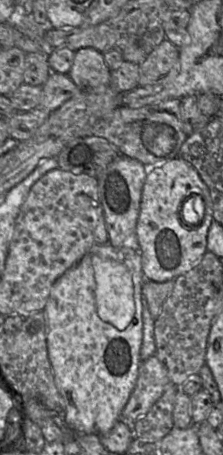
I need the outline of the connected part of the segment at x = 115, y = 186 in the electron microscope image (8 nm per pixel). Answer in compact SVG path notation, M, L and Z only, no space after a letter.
M120 154L97 178L109 243L115 248L131 248L135 251L140 249L136 224L140 212L142 189L149 169L138 160Z

